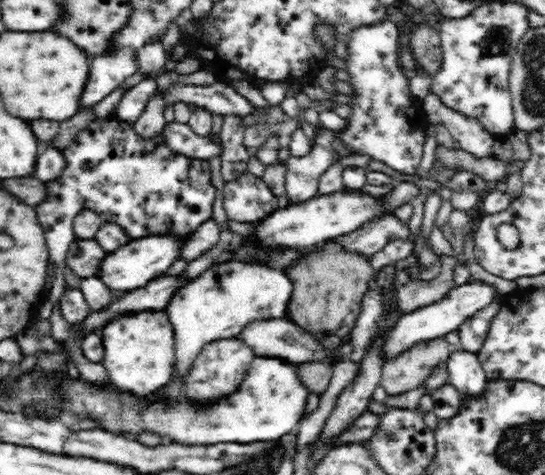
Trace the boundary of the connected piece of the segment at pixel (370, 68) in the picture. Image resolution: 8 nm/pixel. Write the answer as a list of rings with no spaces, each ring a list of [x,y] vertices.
[[[379,21],[378,24],[363,25],[355,28],[349,33],[349,59],[345,60],[348,80],[347,83],[352,89],[349,94],[351,113],[346,120],[343,130],[331,131],[331,129],[320,128],[312,138],[313,145],[311,152],[304,157],[291,156],[286,163],[286,194],[291,204],[303,204],[319,195],[319,177],[331,166],[341,161],[343,157],[351,155],[361,155],[373,161],[382,162],[402,174],[414,175],[421,163],[426,131],[415,129],[413,119],[409,113],[401,111],[413,105],[416,98],[409,90],[409,80],[411,73],[400,64],[399,52],[399,29],[391,21]]]

